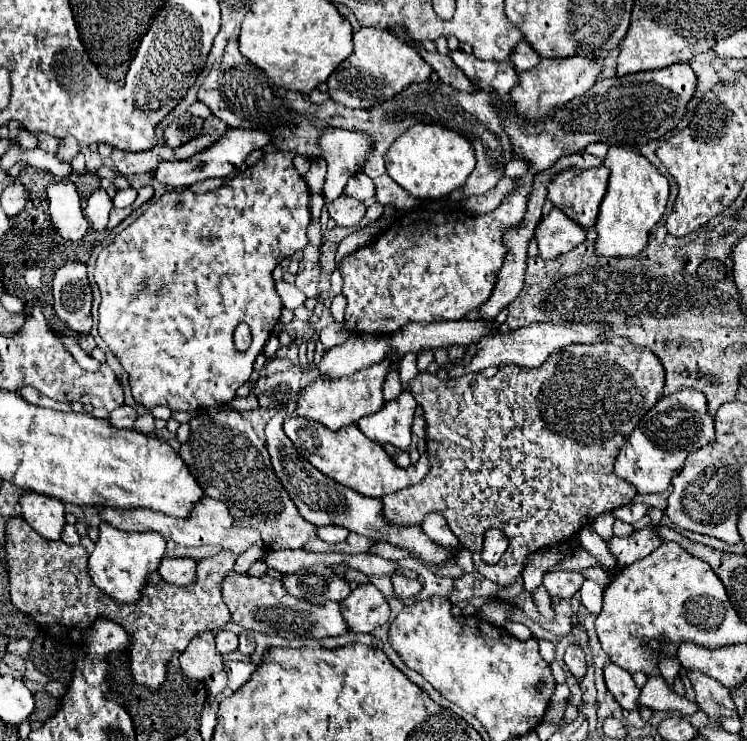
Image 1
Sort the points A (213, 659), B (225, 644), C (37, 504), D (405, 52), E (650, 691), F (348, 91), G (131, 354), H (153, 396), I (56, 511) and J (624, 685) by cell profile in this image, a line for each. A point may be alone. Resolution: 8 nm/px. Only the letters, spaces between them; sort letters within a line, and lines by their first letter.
A
B
C I
D F
E
G H
J

